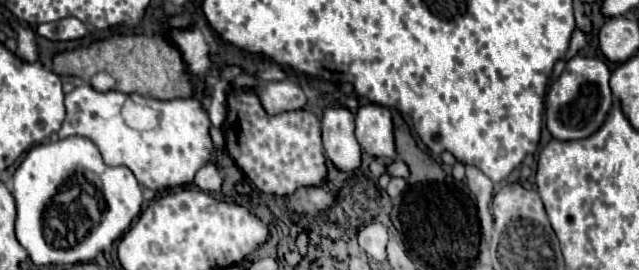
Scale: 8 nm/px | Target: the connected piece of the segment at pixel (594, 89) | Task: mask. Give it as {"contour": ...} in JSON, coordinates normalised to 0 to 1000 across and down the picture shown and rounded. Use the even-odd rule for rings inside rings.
{"contour":[[[898,207],[886,237],[883,267],[864,311],[854,363],[854,467],[870,519],[911,519],[939,481],[958,400],[958,341],[951,296],[955,259],[942,222]]]}

